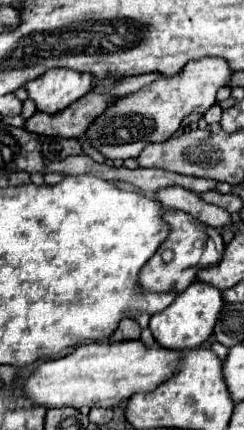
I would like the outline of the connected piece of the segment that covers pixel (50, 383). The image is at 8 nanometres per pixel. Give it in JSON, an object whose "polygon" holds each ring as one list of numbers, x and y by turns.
{"polygon":[[141,339,79,345,67,357,39,361,39,369,27,379,25,395,43,407,115,407,135,393,147,393,165,383,177,373,183,357,185,353,181,351,171,351,157,343,145,345]]}

